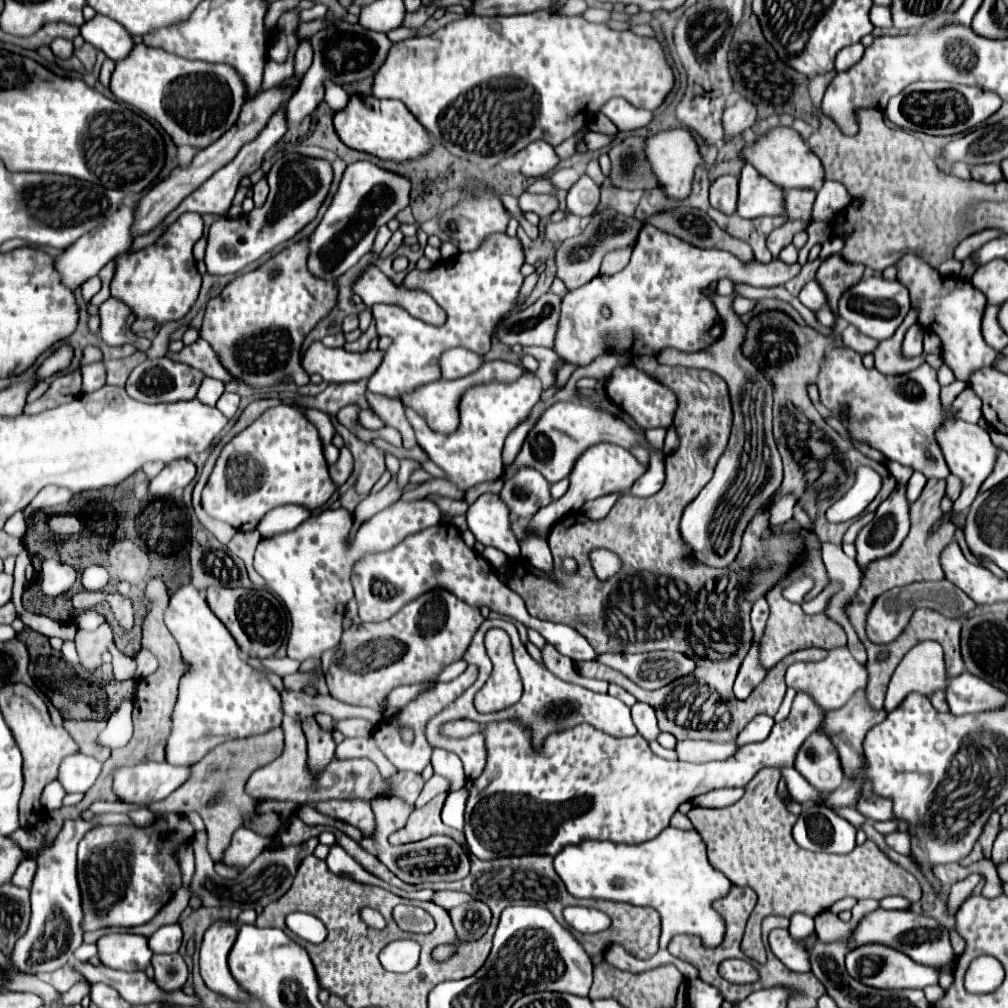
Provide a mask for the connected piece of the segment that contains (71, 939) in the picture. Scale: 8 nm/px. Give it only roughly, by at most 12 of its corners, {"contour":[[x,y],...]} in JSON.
{"contour":[[91,821],[9,839],[33,853],[31,921],[9,963],[55,971],[83,943],[77,843]]}

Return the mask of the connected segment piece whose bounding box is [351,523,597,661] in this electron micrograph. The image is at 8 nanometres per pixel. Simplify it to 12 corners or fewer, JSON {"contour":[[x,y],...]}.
{"contour":[[453,523],[355,565],[361,621],[447,587],[537,629],[573,661],[597,657],[575,629],[531,617]]}

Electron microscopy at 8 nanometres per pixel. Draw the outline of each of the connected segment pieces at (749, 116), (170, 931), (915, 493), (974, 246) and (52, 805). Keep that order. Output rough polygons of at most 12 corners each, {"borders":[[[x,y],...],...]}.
{"borders":[[[739,99],[723,113],[723,141],[755,123],[755,107]],[[163,925],[149,937],[153,953],[175,953],[181,927]],[[913,473],[907,483],[907,499],[915,503],[923,491],[927,478]],[[997,229],[969,235],[957,249],[955,259],[965,261],[983,243],[1001,237]],[[53,781],[45,787],[41,803],[47,811],[63,805],[61,783]]]}

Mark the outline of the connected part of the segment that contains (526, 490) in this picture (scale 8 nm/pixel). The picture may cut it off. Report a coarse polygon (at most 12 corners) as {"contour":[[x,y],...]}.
{"contour":[[533,467],[505,479],[499,497],[525,521],[551,503]]}

